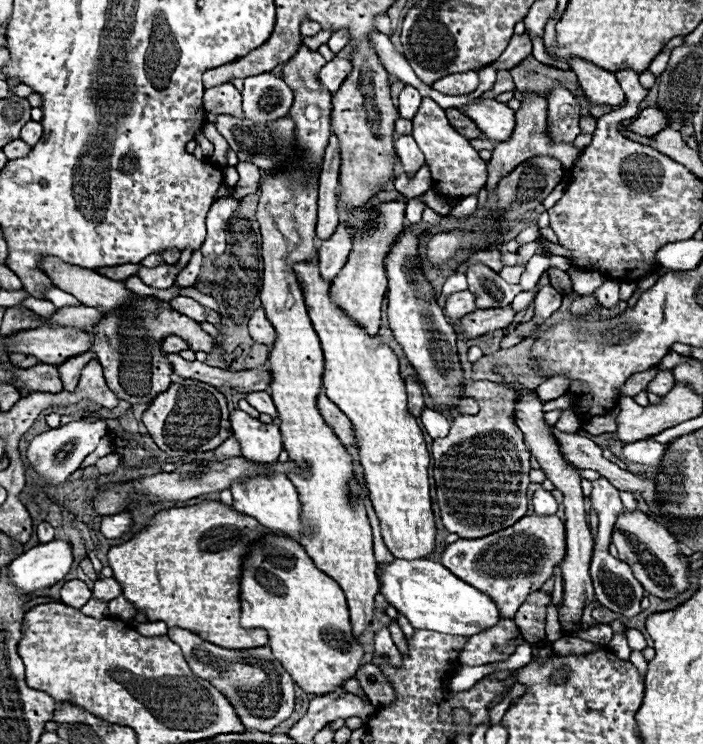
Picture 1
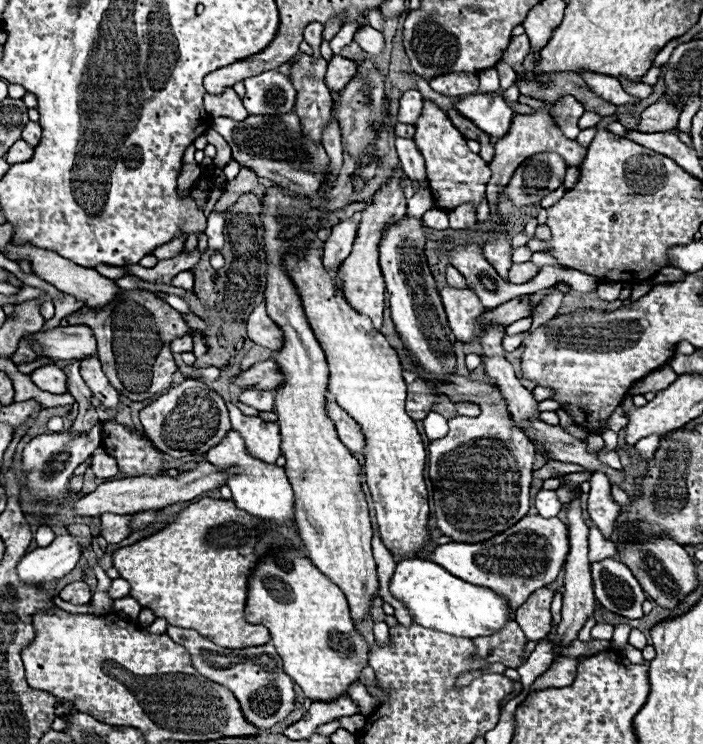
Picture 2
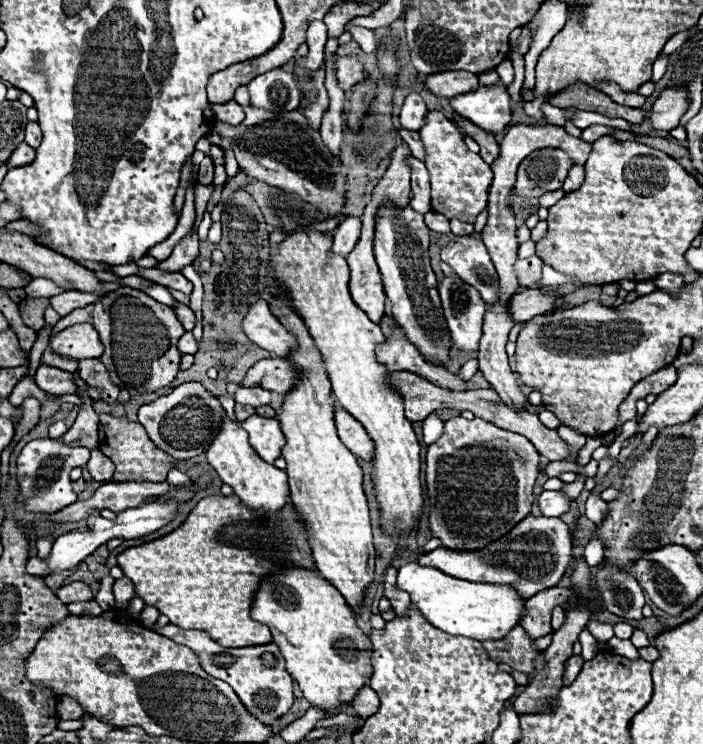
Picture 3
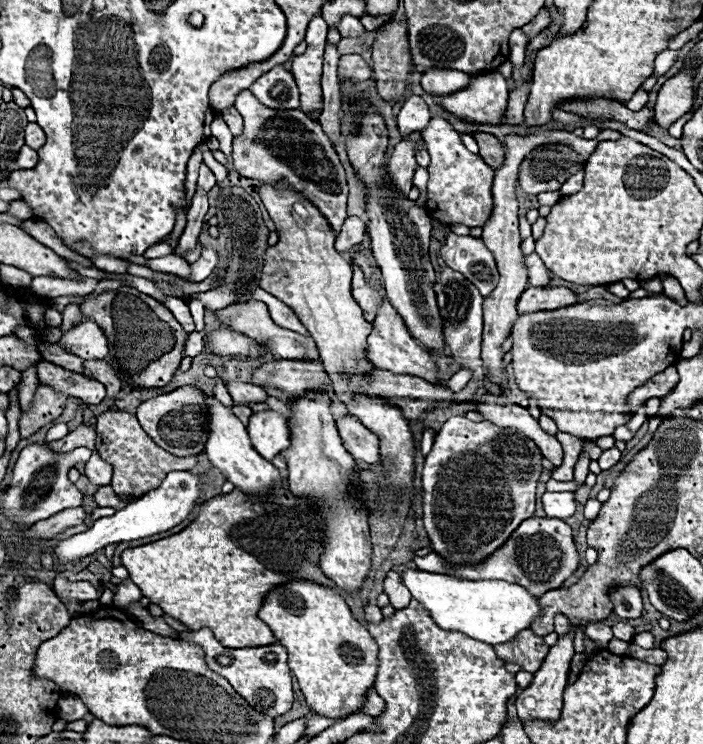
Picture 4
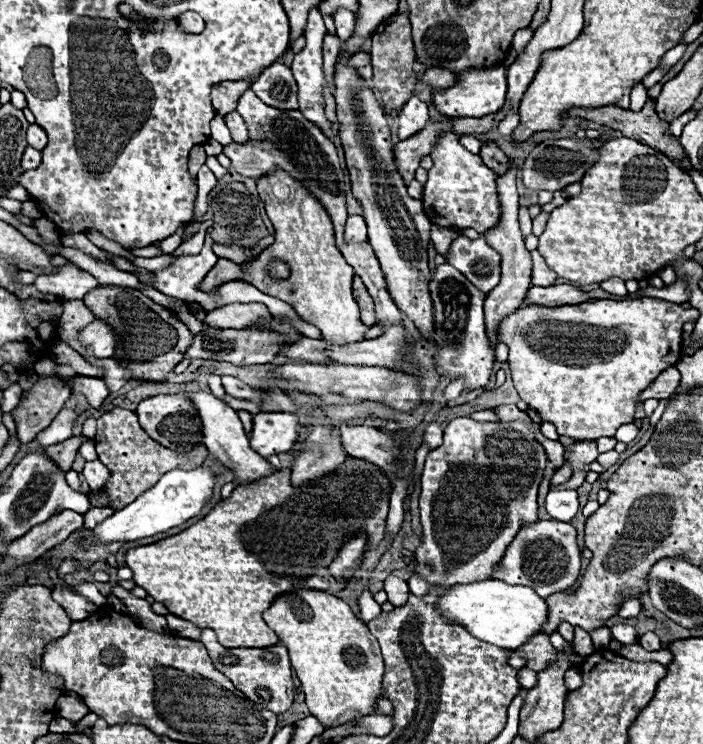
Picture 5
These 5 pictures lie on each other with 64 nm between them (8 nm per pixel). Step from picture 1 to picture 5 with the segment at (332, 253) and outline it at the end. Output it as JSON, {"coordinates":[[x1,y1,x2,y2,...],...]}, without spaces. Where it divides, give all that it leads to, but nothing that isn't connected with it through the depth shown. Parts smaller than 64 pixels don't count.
{"coordinates":[[348,216,344,226,344,242,366,242,366,226,362,216]]}

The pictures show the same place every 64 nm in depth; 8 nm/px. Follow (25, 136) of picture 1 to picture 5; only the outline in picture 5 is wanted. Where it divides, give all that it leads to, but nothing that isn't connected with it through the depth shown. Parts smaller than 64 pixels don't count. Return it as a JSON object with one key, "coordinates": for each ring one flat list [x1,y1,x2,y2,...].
{"coordinates":[[38,124,28,126,28,144,36,146,36,150,42,150,46,146,46,132]]}

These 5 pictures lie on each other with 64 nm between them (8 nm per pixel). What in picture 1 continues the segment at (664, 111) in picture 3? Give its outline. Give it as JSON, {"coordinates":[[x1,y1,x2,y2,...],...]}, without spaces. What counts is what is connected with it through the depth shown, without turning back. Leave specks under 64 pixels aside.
{"coordinates":[[652,106,652,108,642,110,638,114,638,118,630,126,626,126,626,130,632,134,638,134,638,136,654,136,660,130,664,130,666,126,668,126,668,120,666,120,664,112,656,110,656,106]]}

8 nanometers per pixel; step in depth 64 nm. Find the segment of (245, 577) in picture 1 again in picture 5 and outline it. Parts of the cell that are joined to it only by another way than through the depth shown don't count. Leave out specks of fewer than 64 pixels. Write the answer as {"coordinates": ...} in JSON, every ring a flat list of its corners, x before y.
{"coordinates":[[300,588,300,590,280,594,270,604,270,608,264,610,262,618,278,634,280,642,288,648,290,664,296,670,296,676,302,684,302,692,306,696,306,706,324,726,338,726,354,718,374,714,374,706,382,690,384,660,376,638,370,634,366,624,352,614,350,606,344,600,332,596,326,590]]}

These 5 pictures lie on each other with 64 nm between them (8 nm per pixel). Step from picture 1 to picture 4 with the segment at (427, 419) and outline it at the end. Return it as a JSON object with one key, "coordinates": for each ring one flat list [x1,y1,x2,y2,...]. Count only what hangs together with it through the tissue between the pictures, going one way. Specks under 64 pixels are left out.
{"coordinates":[[426,426,424,436,422,436,422,444,420,444,422,454,428,454,428,452,430,452,432,444,434,444,434,432,438,432,438,428,436,428,436,426]]}

